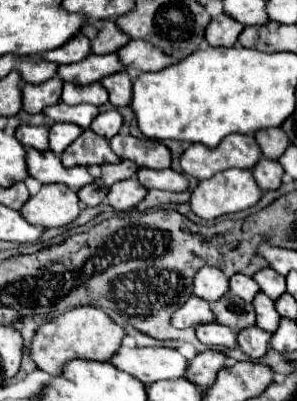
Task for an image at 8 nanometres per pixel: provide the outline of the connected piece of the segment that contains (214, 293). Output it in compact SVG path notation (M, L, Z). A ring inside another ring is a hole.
M202 267L196 273L194 279L194 295L200 299L206 299L210 303L220 301L226 293L230 291L228 287L228 277L218 269L218 267Z

